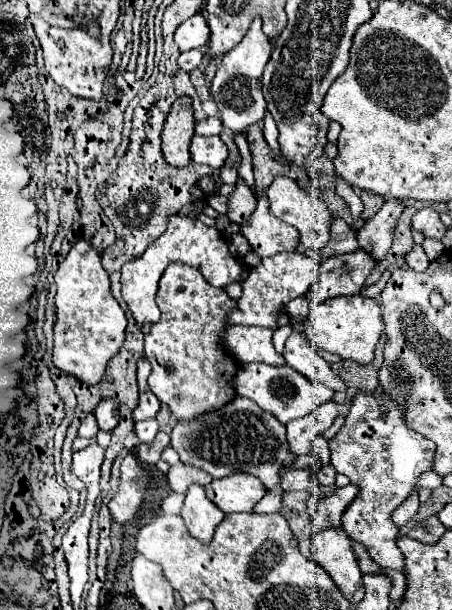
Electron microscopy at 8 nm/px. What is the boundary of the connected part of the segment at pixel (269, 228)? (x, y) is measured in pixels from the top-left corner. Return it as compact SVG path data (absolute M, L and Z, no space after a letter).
M264 194L258 198L258 206L252 218L242 226L242 234L262 258L284 250L292 252L298 244L298 230L270 214L268 198Z

